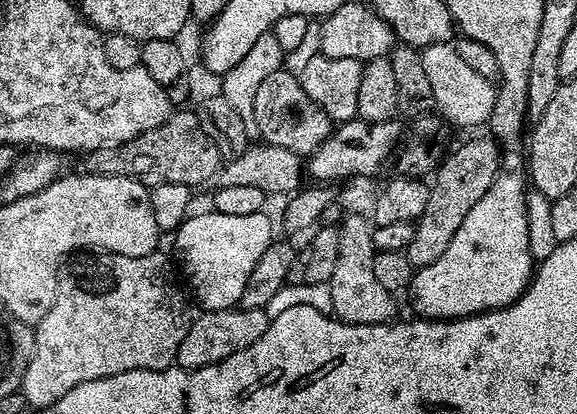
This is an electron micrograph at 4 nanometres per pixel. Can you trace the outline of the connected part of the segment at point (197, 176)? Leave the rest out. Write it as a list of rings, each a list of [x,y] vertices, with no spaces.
[[[172,112],[171,118],[153,131],[145,131],[133,139],[124,141],[114,147],[92,149],[86,154],[82,168],[89,173],[109,175],[110,177],[131,177],[141,184],[154,187],[165,183],[181,183],[198,187],[206,186],[211,176],[219,170],[221,158],[213,139],[205,135],[201,127],[198,112]]]

